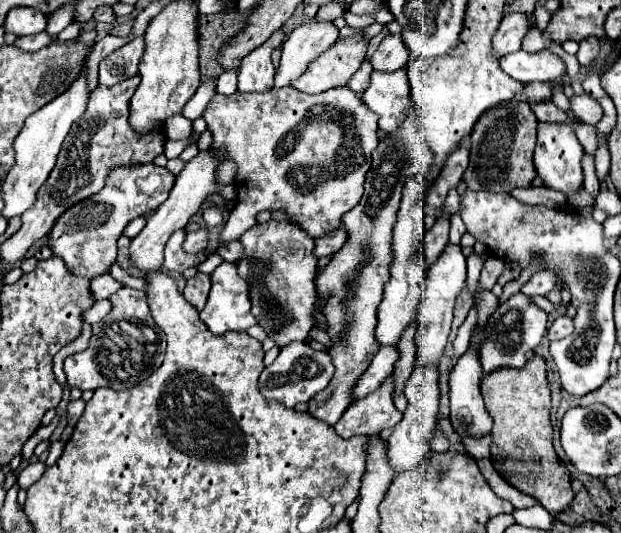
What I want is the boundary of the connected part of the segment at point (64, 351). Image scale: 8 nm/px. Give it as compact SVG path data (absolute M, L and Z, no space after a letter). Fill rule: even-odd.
M83 323L80 336L72 343L63 347L53 358L53 371L58 383L64 387L67 383L66 375L64 373L63 362L64 360L75 353L81 352L88 347L89 340L92 336L92 332L86 334L87 323Z

